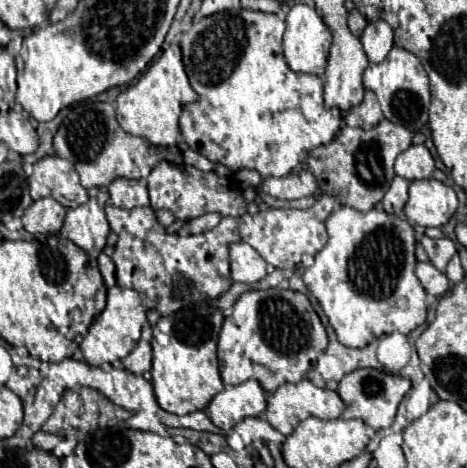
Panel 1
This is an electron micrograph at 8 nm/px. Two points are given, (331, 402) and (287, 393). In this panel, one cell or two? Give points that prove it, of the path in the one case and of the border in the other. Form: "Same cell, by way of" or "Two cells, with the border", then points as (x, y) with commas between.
Same cell, by way of (330, 409)

